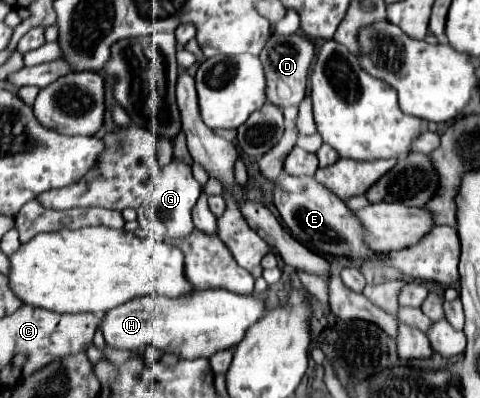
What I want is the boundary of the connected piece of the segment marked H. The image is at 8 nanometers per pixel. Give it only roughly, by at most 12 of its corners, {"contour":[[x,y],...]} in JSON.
{"contour":[[224,289],[130,299],[100,319],[114,349],[180,359],[236,347],[264,315]]}

